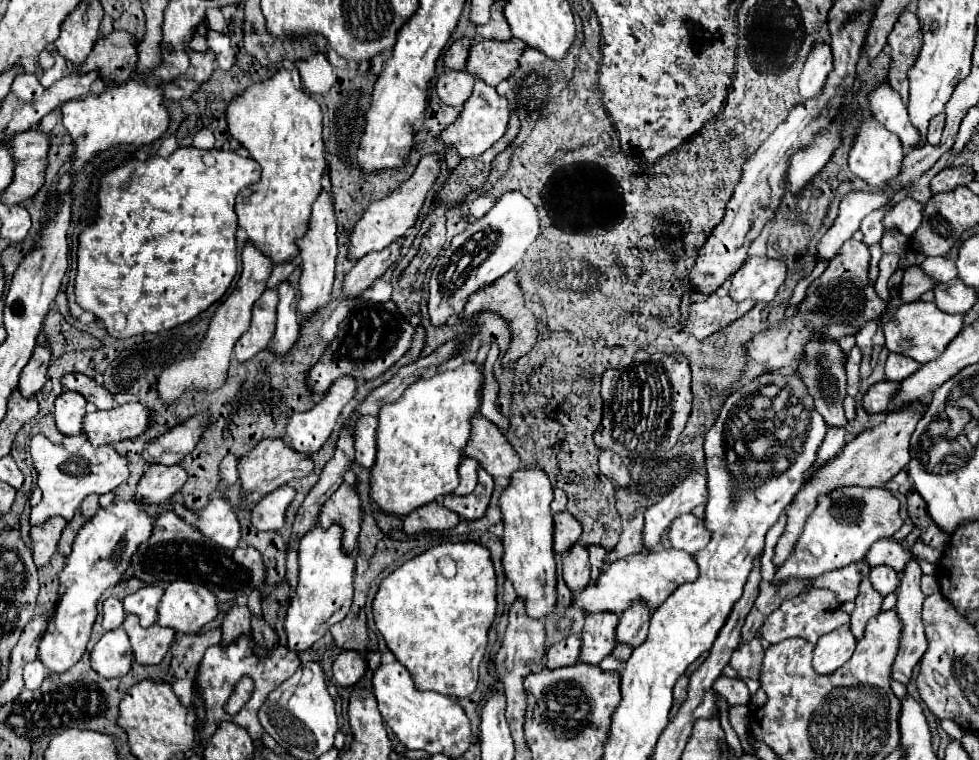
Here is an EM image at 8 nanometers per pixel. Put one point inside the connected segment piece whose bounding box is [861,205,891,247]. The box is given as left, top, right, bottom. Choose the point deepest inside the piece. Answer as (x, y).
(871, 228)

